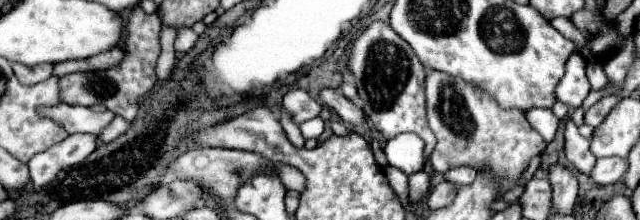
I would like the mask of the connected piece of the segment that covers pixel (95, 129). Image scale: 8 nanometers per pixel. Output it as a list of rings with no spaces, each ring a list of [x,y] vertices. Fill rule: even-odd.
[[[59,103],[55,107],[45,107],[43,115],[59,123],[69,135],[73,133],[95,133],[99,135],[101,129],[115,117],[111,111],[105,113],[95,113],[87,107],[81,105],[65,105]]]

